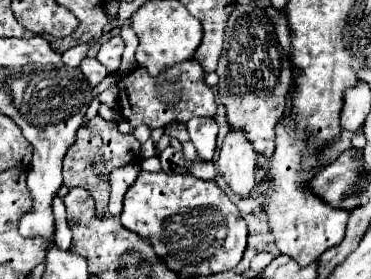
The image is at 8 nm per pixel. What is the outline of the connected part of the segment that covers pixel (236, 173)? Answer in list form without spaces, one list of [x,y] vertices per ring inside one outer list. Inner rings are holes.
[[[229,129],[225,135],[223,147],[219,151],[217,167],[227,181],[227,185],[241,197],[247,197],[251,193],[251,187],[255,185],[255,157],[257,151],[251,147],[251,141],[243,131]]]

